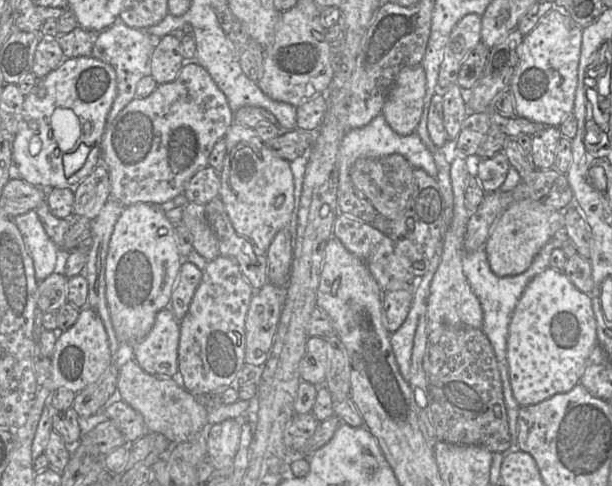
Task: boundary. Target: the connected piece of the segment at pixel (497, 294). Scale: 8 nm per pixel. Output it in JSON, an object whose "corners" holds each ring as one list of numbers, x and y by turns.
{"corners":[[547,242,536,254,531,265,526,271,519,275,507,277,498,277,491,271,485,248,479,248,472,253,464,252,462,256,462,267,464,276,466,277,472,292,479,300,482,308,483,324,481,330,487,336,495,353,502,383,503,397,506,405,511,446,517,446,517,421,520,405,517,403,513,396,512,388,509,381,508,363,506,356,508,326,517,302,519,301,526,286,536,275,542,273,549,267,549,258,551,252,554,249,554,244,548,244]]}

